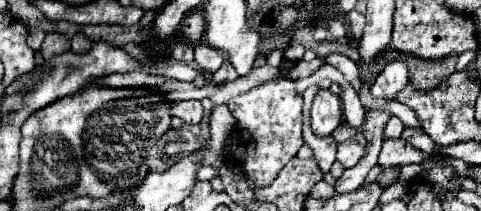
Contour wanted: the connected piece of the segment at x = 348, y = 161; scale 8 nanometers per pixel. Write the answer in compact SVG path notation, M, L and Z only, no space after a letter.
M348 139L338 145L336 159L348 169L348 167L354 167L364 155L366 155L366 147L362 147L356 139Z

